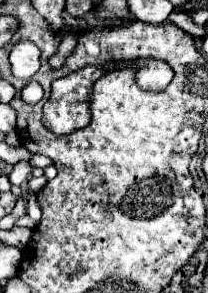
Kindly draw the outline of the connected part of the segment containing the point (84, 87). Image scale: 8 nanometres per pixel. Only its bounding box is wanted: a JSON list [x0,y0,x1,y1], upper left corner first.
[42,62,118,134]

